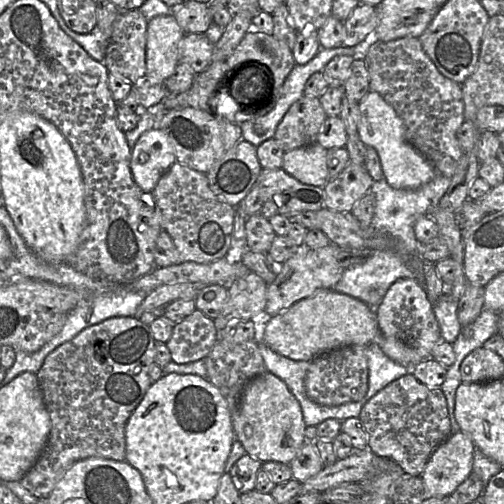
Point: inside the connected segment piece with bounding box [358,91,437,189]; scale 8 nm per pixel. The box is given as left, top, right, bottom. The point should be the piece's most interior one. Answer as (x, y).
(380, 127)

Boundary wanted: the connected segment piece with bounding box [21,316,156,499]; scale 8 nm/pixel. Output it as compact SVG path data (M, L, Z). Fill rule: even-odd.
M114 317L109 318L99 324L90 326L81 331L72 340L63 343L55 350L53 350L44 360L43 365L37 372L36 376L43 394L46 407L49 411L51 419L51 431L41 455L29 470L29 472L21 479L21 484L24 488L30 491L39 499L47 499L57 482L64 476L68 469L77 461L90 458L101 457L116 461L124 461L126 458L126 441L125 441L125 426L126 423L142 401L148 388L151 386L151 379L149 376L150 366L154 363L156 355L156 341L151 332L150 326L142 323L135 317Z

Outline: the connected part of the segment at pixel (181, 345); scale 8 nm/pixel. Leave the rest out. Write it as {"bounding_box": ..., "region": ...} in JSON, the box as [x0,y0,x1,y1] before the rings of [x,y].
{"bounding_box":[166,310,217,364],"region":[[[195,310],[176,323],[166,344],[173,362],[187,364],[205,358],[216,342],[217,330],[213,320]]]}

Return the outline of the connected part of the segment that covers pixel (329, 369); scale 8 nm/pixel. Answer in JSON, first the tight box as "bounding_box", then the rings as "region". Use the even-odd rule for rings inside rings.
{"bounding_box":[305,345,368,406],"region":[[[349,345],[322,353],[312,360],[305,378],[307,396],[325,406],[361,401],[368,391],[367,345]]]}

